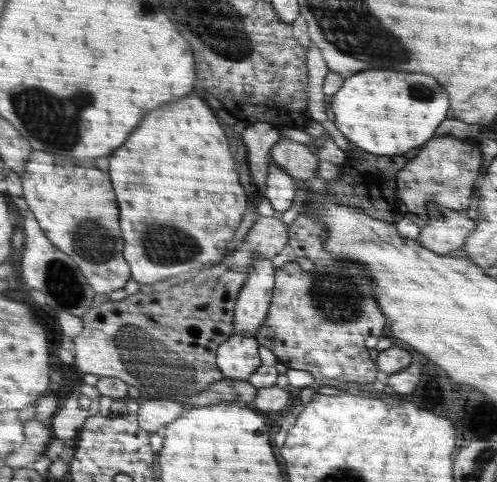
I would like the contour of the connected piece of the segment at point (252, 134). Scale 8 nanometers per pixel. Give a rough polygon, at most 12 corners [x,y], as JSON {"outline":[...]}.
{"outline":[[267,123],[248,125],[243,142],[261,195],[266,191],[271,148],[281,137]]}

